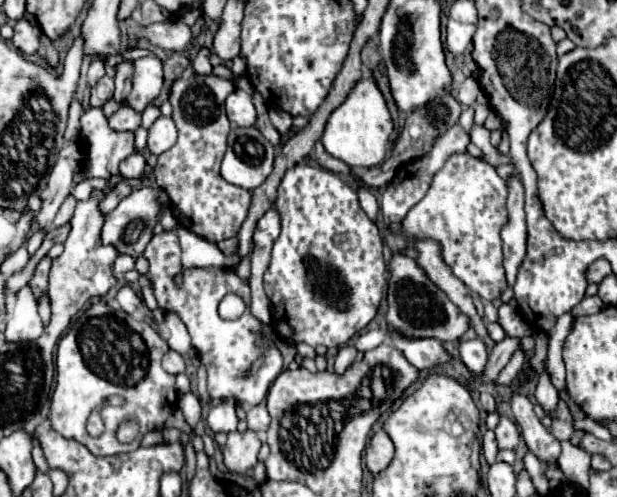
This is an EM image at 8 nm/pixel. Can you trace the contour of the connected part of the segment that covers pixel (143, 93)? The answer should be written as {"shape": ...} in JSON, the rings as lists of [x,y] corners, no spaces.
{"shape":[[[144,57],[144,59],[136,59],[132,65],[134,65],[134,77],[132,77],[130,95],[122,103],[116,103],[114,99],[110,99],[102,107],[104,115],[110,117],[120,107],[132,107],[134,111],[142,113],[146,109],[146,105],[150,105],[160,95],[162,85],[164,85],[162,61],[154,59],[154,57]]]}

